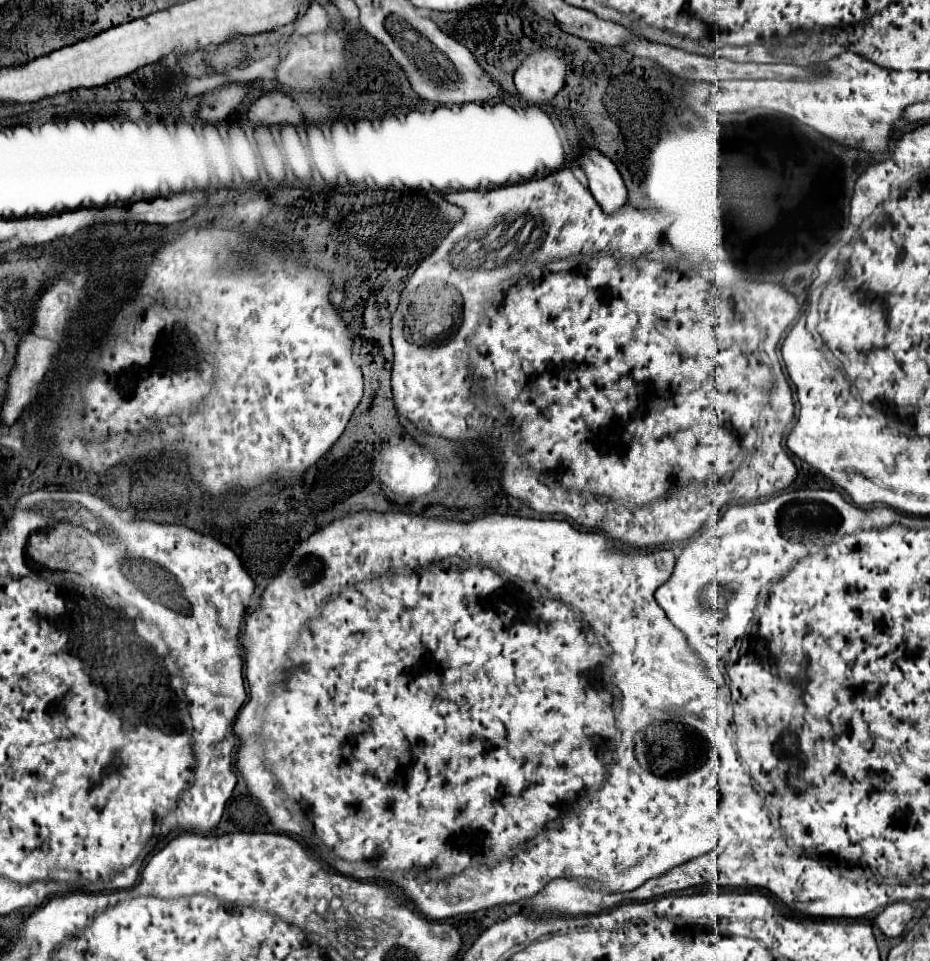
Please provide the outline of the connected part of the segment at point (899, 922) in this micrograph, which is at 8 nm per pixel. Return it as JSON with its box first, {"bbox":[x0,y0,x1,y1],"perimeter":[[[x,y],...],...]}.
{"bbox":[877,902,913,938],"perimeter":[[[897,902],[897,904],[891,904],[887,906],[877,918],[877,926],[879,930],[889,936],[889,938],[897,938],[903,934],[907,922],[913,918],[913,908],[909,904],[903,904],[903,902]]]}

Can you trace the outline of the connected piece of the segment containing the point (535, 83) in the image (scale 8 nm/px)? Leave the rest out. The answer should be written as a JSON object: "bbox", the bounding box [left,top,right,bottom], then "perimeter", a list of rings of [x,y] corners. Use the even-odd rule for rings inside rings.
{"bbox":[517,50,565,106],"perimeter":[[[537,50],[517,68],[519,98],[533,106],[549,104],[565,84],[565,60],[555,50]]]}

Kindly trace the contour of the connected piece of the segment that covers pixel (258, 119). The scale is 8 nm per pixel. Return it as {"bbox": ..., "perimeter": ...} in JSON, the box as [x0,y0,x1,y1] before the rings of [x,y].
{"bbox":[247,92,303,124],"perimeter":[[[271,92],[255,100],[247,112],[247,118],[253,124],[299,124],[303,120],[301,110],[293,108],[293,100],[289,96]]]}

